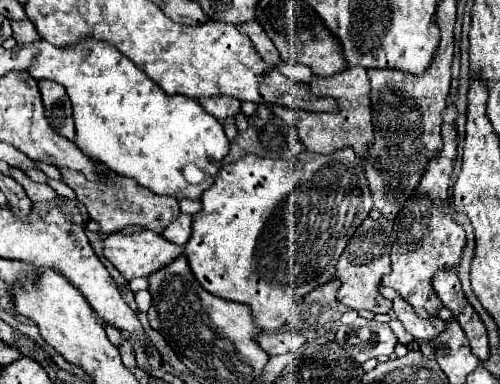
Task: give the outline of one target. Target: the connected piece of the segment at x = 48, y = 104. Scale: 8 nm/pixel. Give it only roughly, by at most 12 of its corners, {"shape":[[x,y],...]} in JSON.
{"shape":[[39,81],[49,125],[73,139],[71,101],[53,81]]}

